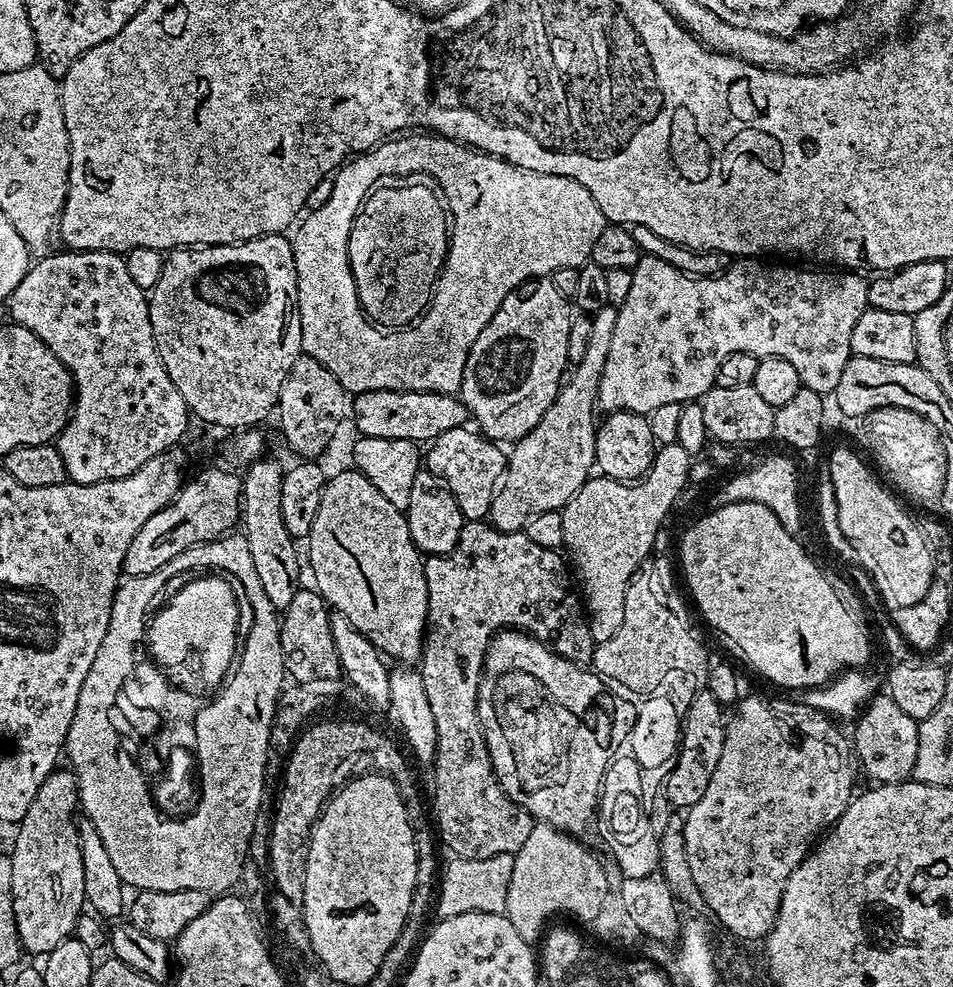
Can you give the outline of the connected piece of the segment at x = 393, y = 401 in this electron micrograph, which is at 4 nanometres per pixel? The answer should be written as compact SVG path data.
M370 390L359 393L350 404L350 420L356 423L357 433L370 438L402 438L417 442L431 442L451 428L459 428L469 419L463 401L446 392L391 392L390 390Z

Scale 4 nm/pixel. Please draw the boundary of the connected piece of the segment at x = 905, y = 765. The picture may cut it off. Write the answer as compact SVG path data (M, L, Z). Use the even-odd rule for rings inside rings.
M877 694L855 721L856 733L850 736L855 759L876 784L899 784L911 777L918 752L919 723L905 714L887 694Z

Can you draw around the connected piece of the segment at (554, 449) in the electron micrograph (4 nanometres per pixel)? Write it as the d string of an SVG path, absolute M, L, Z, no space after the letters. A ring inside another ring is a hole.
M603 304L594 312L590 326L589 344L586 345L585 357L574 366L573 376L561 387L554 402L547 408L546 414L533 430L528 431L520 440L515 441L509 451L504 478L492 497L489 519L493 527L500 532L521 531L533 516L544 512L561 511L573 494L581 488L593 471L596 458L596 411L597 387L600 385L602 370L605 369L606 356L610 352L610 343L617 321L617 305Z

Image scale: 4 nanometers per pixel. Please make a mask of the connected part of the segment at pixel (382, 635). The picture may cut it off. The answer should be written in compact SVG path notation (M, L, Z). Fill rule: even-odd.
M355 470L340 472L324 485L321 505L306 537L306 544L308 564L316 579L315 591L335 611L350 618L354 627L385 657L393 656L396 662L404 666L415 665L424 650L424 634L428 627L428 591L424 560L420 549L410 538L407 515L401 509L390 506L390 502L386 502L386 498L374 490L362 473Z

